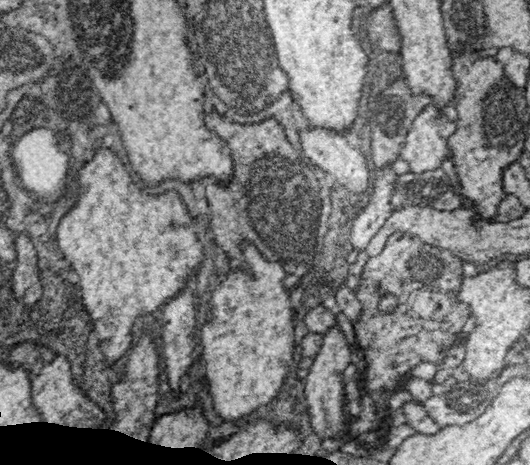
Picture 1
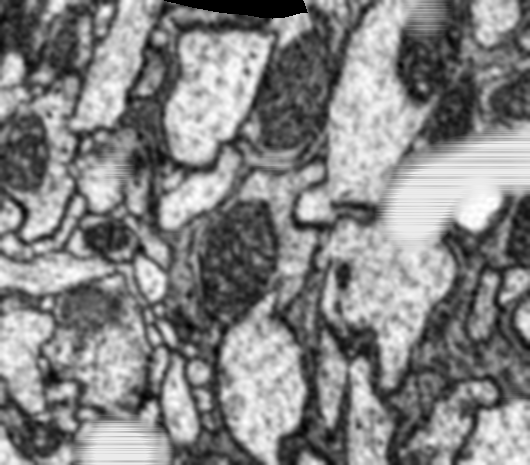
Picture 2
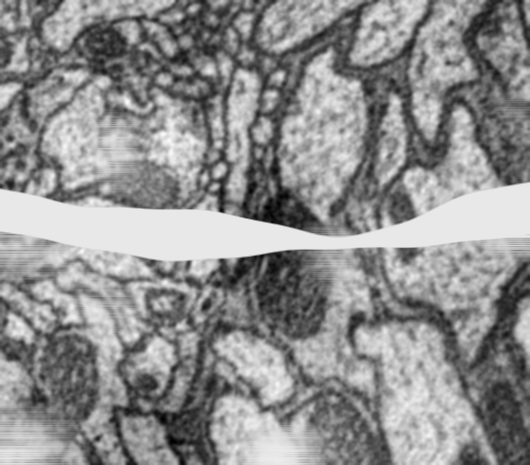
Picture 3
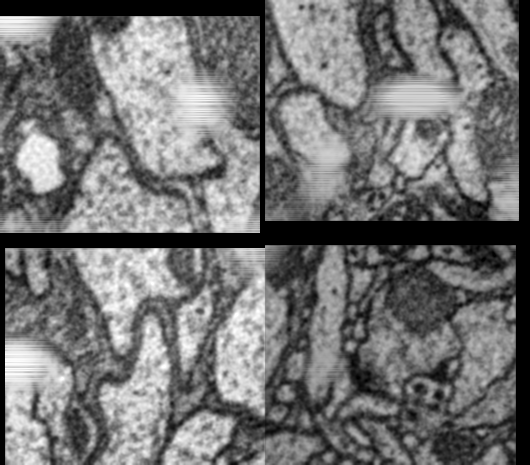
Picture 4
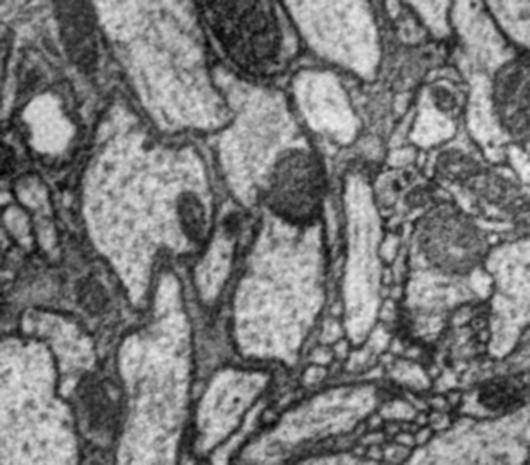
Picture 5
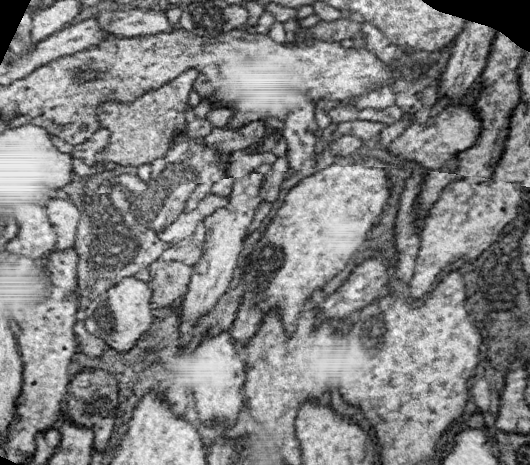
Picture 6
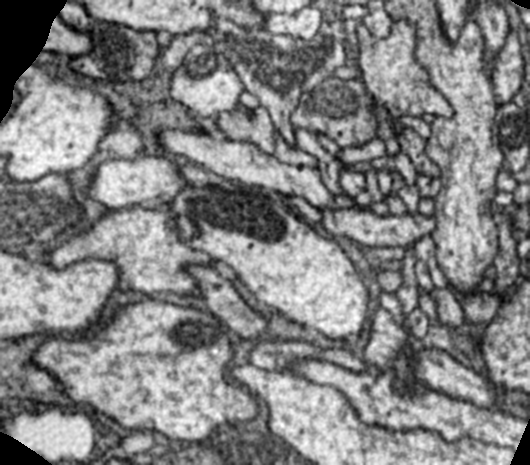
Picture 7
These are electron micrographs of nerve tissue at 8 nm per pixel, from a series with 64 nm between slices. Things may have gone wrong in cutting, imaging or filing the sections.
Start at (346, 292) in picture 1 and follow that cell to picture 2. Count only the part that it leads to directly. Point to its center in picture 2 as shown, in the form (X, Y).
(161, 358)

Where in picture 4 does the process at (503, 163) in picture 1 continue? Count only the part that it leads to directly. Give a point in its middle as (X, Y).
(489, 130)

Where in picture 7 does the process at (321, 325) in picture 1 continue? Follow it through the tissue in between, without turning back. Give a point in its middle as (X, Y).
(390, 282)

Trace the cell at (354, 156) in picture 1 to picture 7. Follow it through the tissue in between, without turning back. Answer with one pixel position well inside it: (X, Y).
(151, 182)

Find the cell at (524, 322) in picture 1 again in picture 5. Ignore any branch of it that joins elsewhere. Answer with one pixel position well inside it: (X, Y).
(521, 284)

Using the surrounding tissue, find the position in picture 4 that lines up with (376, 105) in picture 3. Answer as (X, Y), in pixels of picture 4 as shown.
(205, 378)

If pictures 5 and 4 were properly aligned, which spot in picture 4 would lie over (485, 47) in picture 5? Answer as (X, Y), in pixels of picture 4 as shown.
(468, 73)

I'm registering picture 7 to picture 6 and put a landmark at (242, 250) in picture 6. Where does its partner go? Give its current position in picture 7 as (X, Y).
(282, 199)

